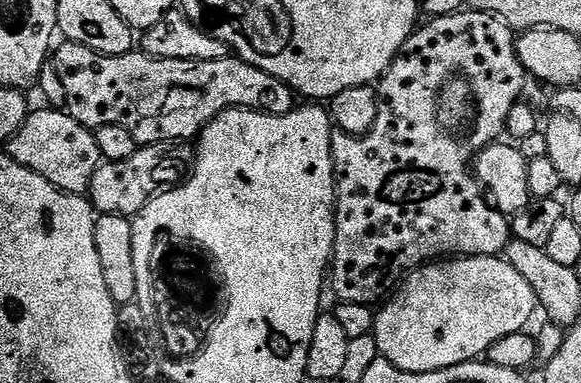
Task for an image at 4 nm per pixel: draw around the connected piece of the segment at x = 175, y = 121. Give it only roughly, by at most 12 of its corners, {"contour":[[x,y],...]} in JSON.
{"contour":[[53,50],[66,109],[140,147],[226,109],[284,115],[294,90],[215,61]]}

